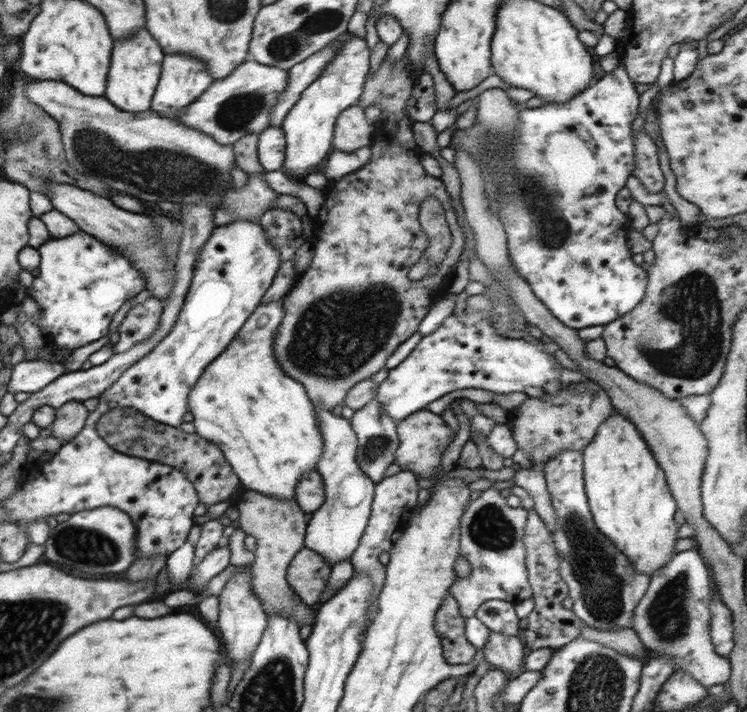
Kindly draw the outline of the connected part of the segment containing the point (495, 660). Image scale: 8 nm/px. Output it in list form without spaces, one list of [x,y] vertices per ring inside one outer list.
[[[491,631],[483,649],[483,656],[492,668],[511,673],[520,672],[525,663],[524,639],[517,635],[504,635]]]

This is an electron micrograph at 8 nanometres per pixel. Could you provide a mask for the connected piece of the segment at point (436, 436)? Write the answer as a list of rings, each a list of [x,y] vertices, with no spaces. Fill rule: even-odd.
[[[428,409],[414,412],[397,423],[399,446],[394,454],[394,463],[401,466],[402,471],[414,472],[418,477],[436,479],[442,474],[437,470],[441,459],[450,443],[456,438],[456,431],[444,422],[441,415]]]

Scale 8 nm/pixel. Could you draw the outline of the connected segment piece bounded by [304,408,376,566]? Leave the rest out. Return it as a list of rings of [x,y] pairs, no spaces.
[[[315,408],[318,417],[318,427],[322,433],[324,449],[322,456],[316,464],[316,470],[322,475],[324,481],[324,504],[313,512],[310,522],[307,522],[305,532],[304,547],[318,552],[320,556],[324,556],[324,560],[331,566],[349,560],[354,554],[354,550],[358,548],[360,539],[371,515],[372,501],[375,493],[376,483],[365,473],[362,472],[356,460],[357,455],[357,438],[350,421],[342,416],[334,416],[332,409]]]

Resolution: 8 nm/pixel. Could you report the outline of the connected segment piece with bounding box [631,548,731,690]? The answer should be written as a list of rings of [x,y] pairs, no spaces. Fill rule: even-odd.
[[[697,548],[678,552],[672,556],[672,560],[666,566],[652,574],[648,590],[634,609],[631,626],[646,648],[673,659],[671,662],[675,672],[683,671],[685,674],[691,675],[707,690],[712,686],[728,684],[731,676],[731,663],[728,658],[719,656],[715,652],[714,644],[710,638],[710,620],[712,620],[710,598],[714,592],[711,571],[698,553]]]

